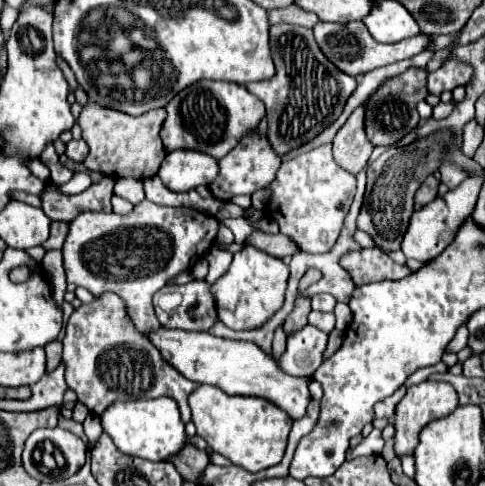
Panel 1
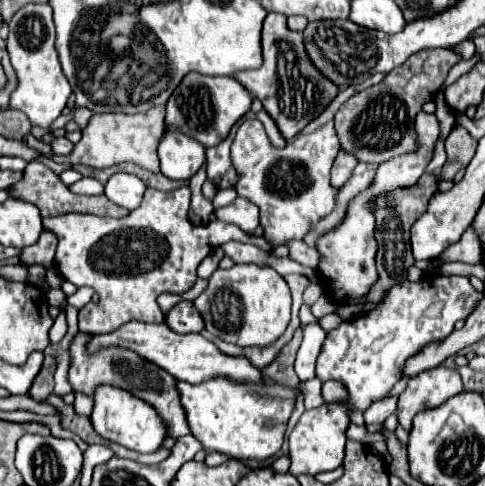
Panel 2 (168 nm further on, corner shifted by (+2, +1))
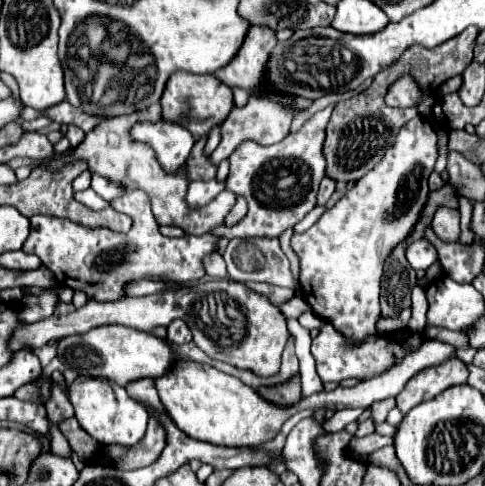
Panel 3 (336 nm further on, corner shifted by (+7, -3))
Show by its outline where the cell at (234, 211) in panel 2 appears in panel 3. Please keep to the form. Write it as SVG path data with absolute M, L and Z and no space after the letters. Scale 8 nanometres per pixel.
M153 104L141 112L133 112L133 114L125 114L125 116L115 116L115 118L105 118L101 120L101 124L97 124L91 132L85 134L85 140L71 150L71 154L61 154L55 156L47 162L41 164L41 168L47 170L61 170L61 166L67 166L71 162L79 162L83 160L87 164L87 170L105 176L113 182L123 184L125 188L133 190L133 188L141 188L149 194L151 206L153 206L153 214L157 218L159 224L175 224L181 226L187 234L205 234L211 232L215 226L225 224L227 214L231 212L231 208L235 206L235 196L229 194L229 190L223 190L213 202L209 202L205 208L201 210L189 210L185 206L185 190L189 186L187 178L185 178L185 170L181 170L181 174L165 174L161 170L161 166L157 164L157 160L153 158L153 150L149 150L149 146L145 146L143 142L135 142L131 138L131 128L137 122L157 122L157 118L161 116L161 106Z

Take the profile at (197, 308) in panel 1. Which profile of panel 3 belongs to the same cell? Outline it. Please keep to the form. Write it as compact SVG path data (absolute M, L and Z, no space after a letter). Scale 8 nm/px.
M173 320L167 328L167 340L171 344L185 344L191 340L191 330L183 320Z

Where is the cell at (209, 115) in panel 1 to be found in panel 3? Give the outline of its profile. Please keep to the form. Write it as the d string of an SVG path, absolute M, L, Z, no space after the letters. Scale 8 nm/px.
M177 72L173 74L173 78L169 78L165 94L161 98L161 106L163 106L161 118L165 118L167 122L183 124L195 138L207 138L211 128L221 124L235 108L231 88L225 86L219 78L215 78L213 74L197 76L189 72Z

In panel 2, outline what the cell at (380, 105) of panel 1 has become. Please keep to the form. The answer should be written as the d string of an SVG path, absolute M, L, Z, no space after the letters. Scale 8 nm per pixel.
M452 46L442 50L420 50L406 64L388 72L380 84L354 94L348 102L340 106L334 118L342 150L354 154L358 162L368 162L368 164L382 164L390 158L414 150L416 114L422 110L424 102L434 98L434 94L446 80L450 68L460 60L462 56L456 54Z

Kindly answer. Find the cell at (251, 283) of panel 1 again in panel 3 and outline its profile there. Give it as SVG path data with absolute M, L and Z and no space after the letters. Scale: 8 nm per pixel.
M213 280L203 282L193 288L183 288L177 292L163 292L151 296L127 296L117 302L87 302L83 308L75 310L67 316L49 316L41 322L27 324L17 338L13 338L13 346L31 346L41 348L49 340L59 340L71 334L89 332L97 326L121 324L137 330L151 332L155 326L169 326L175 318L187 322L193 332L193 342L207 352L211 358L227 362L237 368L253 370L259 376L277 374L281 364L281 352L289 338L287 322L281 310L265 296L241 282L231 280Z

